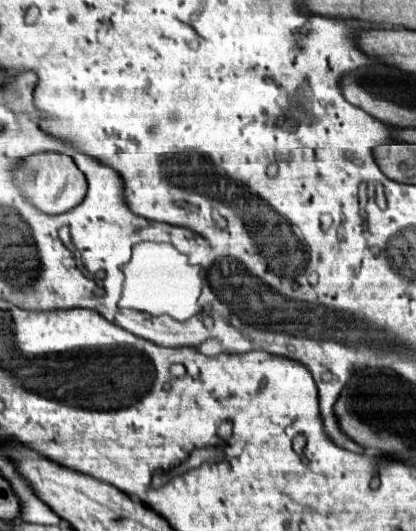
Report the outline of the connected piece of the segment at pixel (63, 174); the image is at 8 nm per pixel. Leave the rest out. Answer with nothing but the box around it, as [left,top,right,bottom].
[17,153,87,215]

